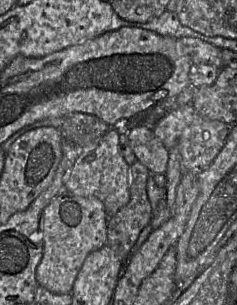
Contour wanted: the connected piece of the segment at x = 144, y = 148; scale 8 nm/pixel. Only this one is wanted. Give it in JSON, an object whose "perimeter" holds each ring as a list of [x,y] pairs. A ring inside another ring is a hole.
{"perimeter":[[[136,123],[126,129],[120,129],[121,133],[125,132],[129,144],[136,156],[138,162],[141,162],[152,174],[164,174],[168,165],[168,150],[163,143],[156,137],[153,132],[153,127],[148,124]]]}

